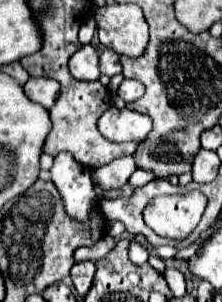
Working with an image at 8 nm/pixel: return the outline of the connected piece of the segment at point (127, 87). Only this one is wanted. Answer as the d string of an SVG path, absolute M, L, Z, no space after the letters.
M123 79L123 83L119 85L119 91L117 91L117 95L119 95L123 101L127 101L127 103L143 97L143 93L145 93L143 83L139 83L139 81L135 81L135 79Z

